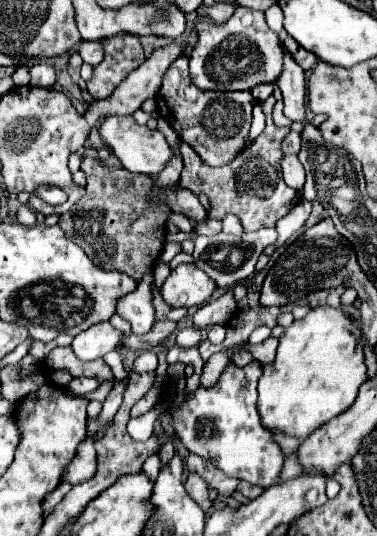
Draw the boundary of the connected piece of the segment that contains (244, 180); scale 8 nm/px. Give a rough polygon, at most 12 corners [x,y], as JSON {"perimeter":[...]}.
{"perimeter":[[273,96],[267,128],[231,164],[207,166],[181,142],[181,188],[231,212],[247,230],[273,228],[299,202],[283,182]]}

